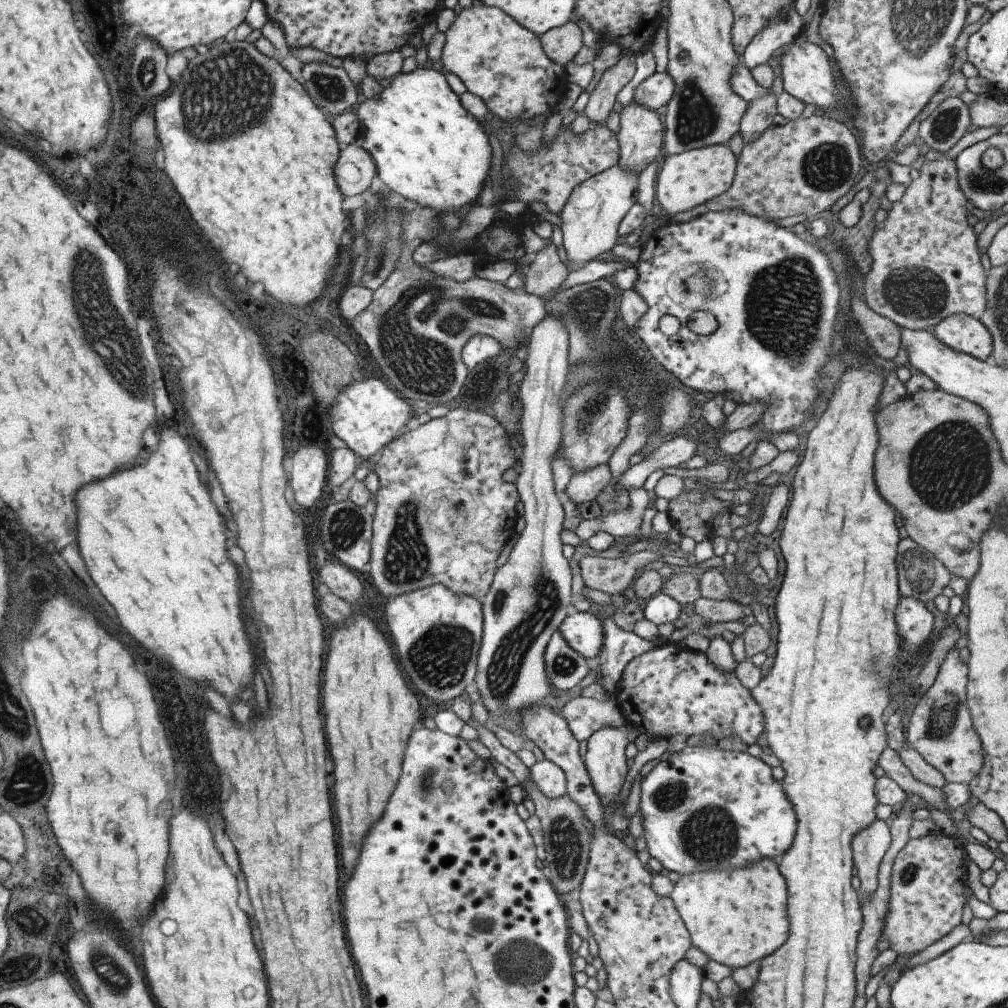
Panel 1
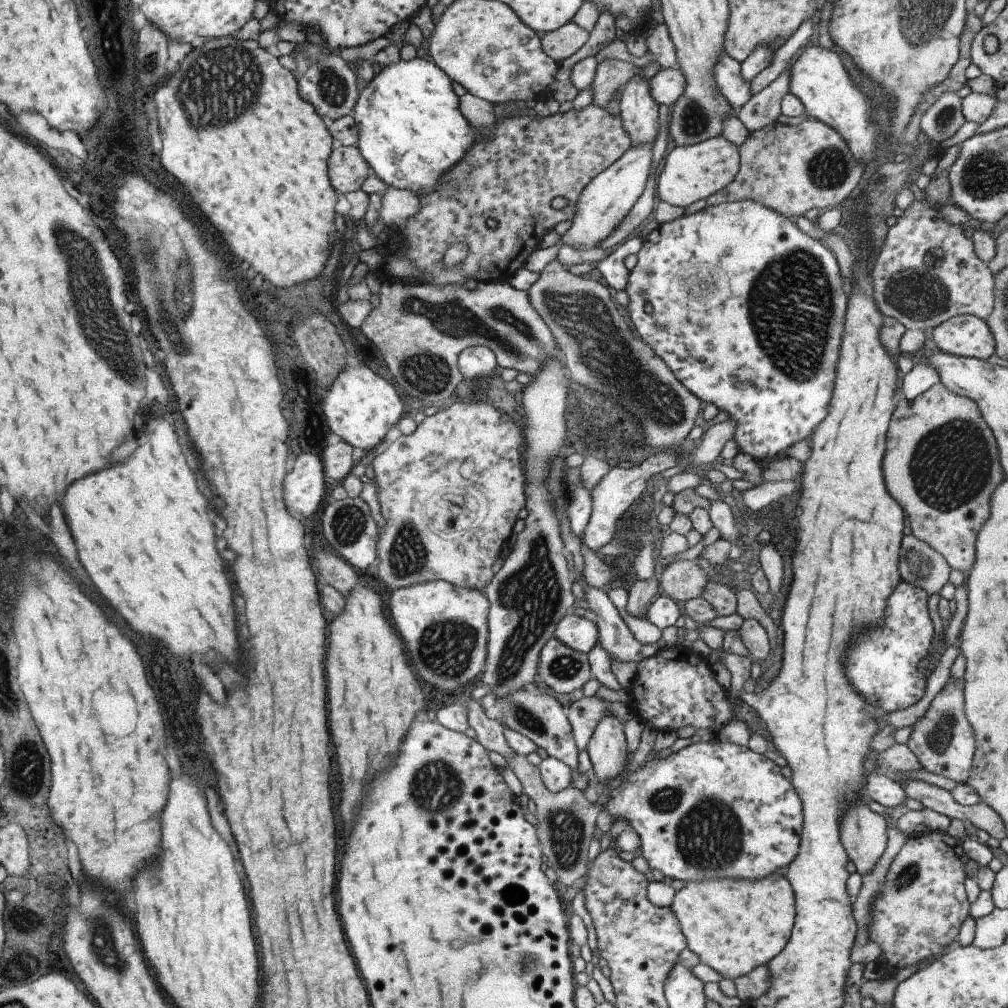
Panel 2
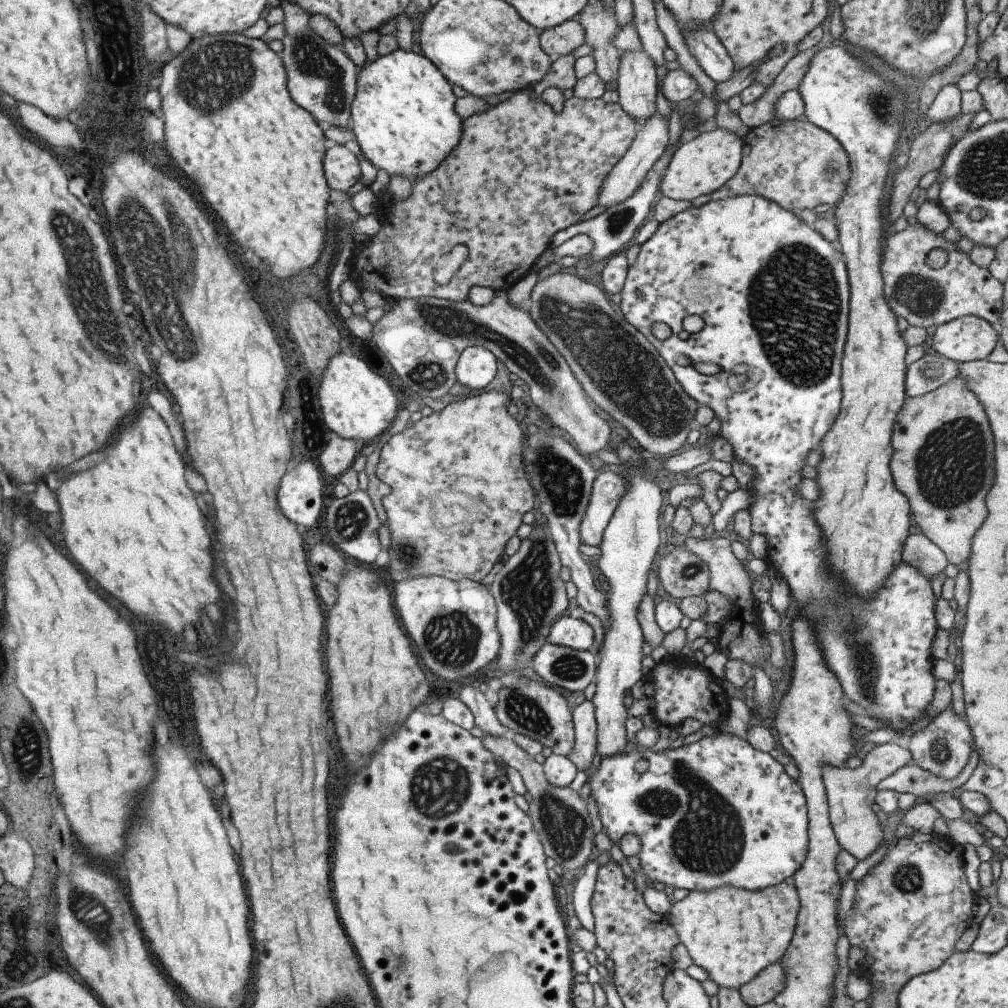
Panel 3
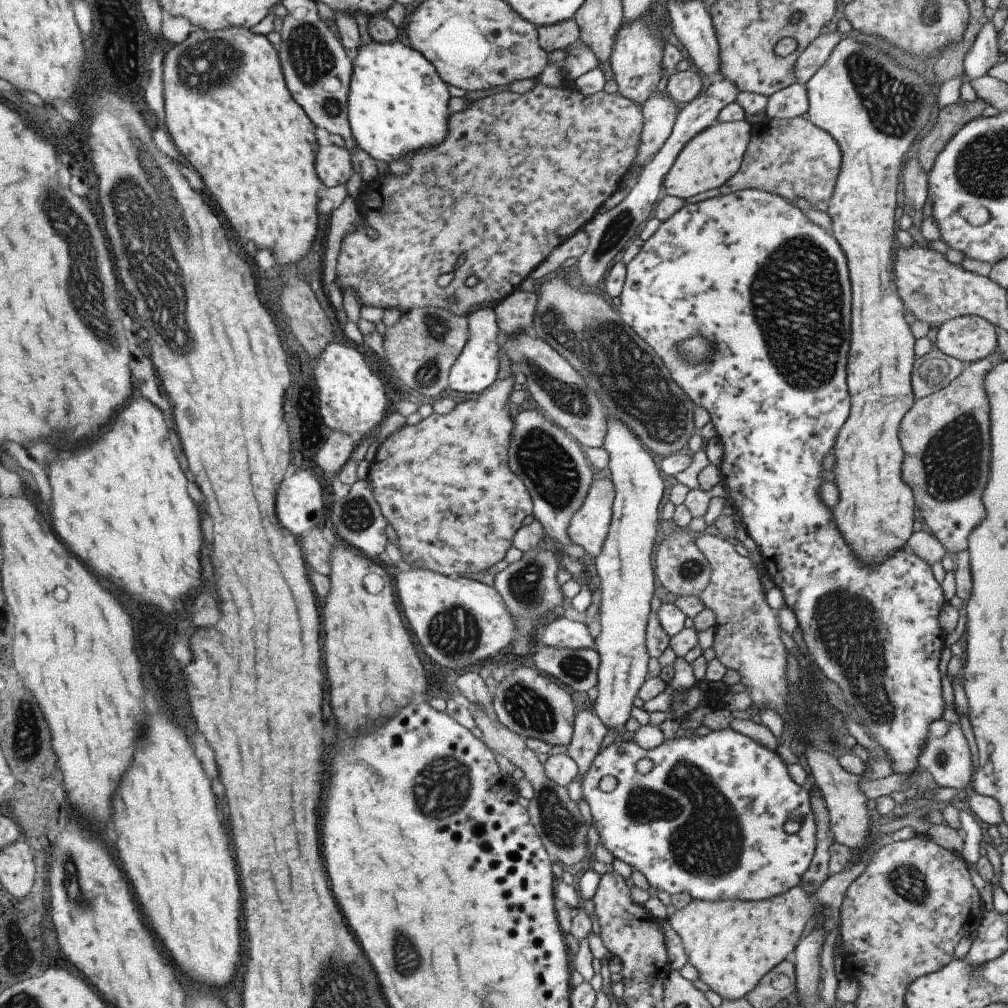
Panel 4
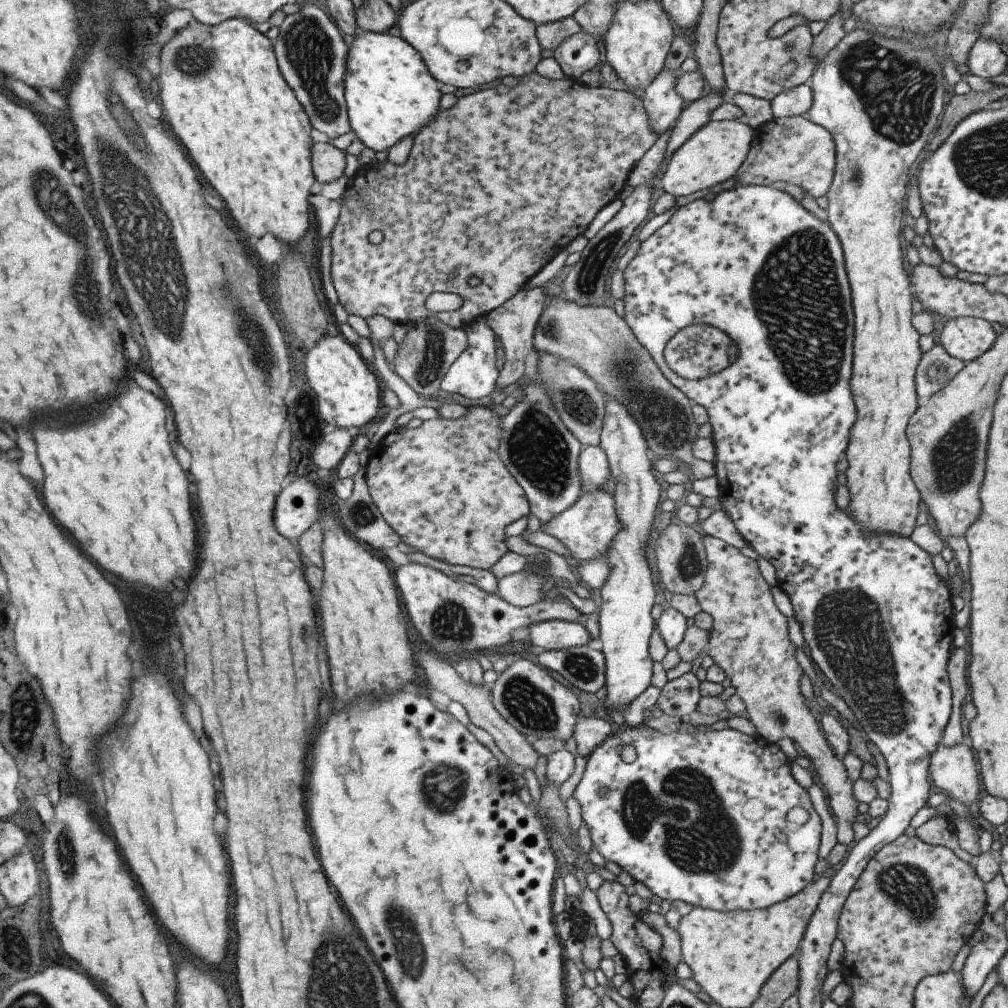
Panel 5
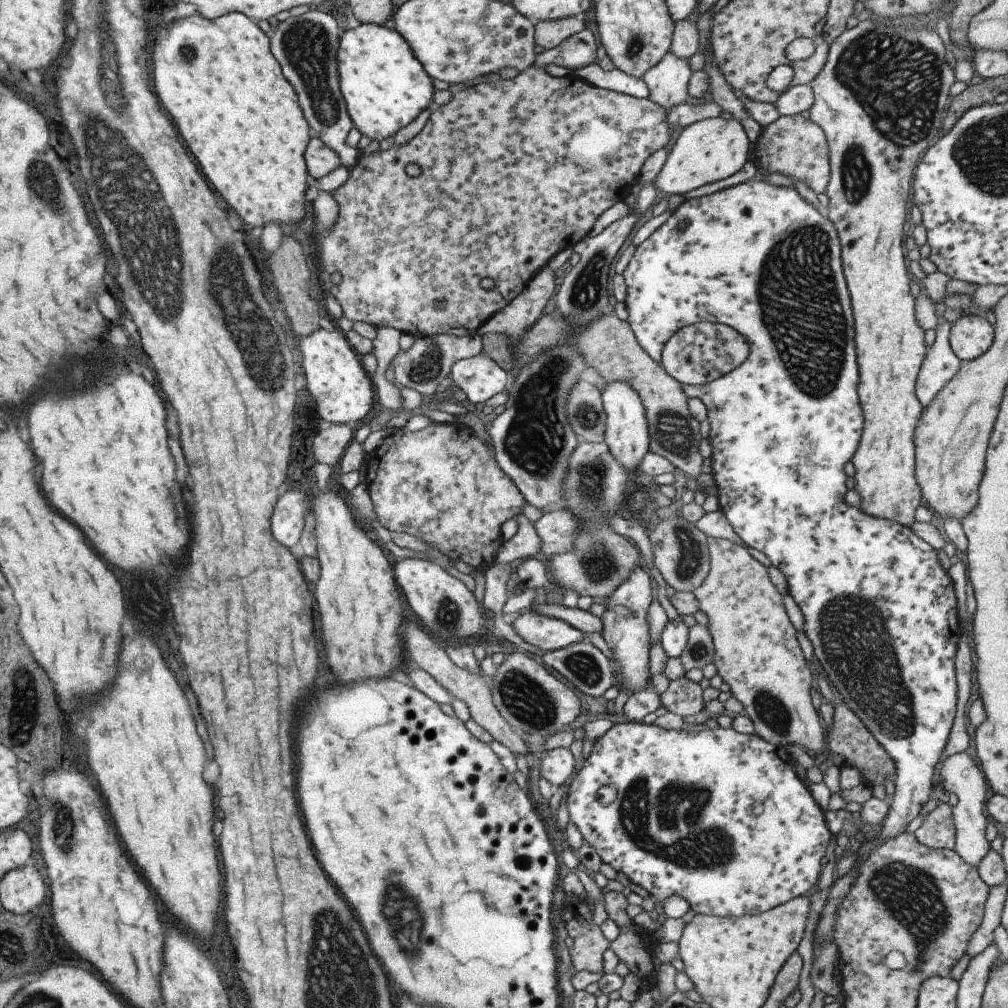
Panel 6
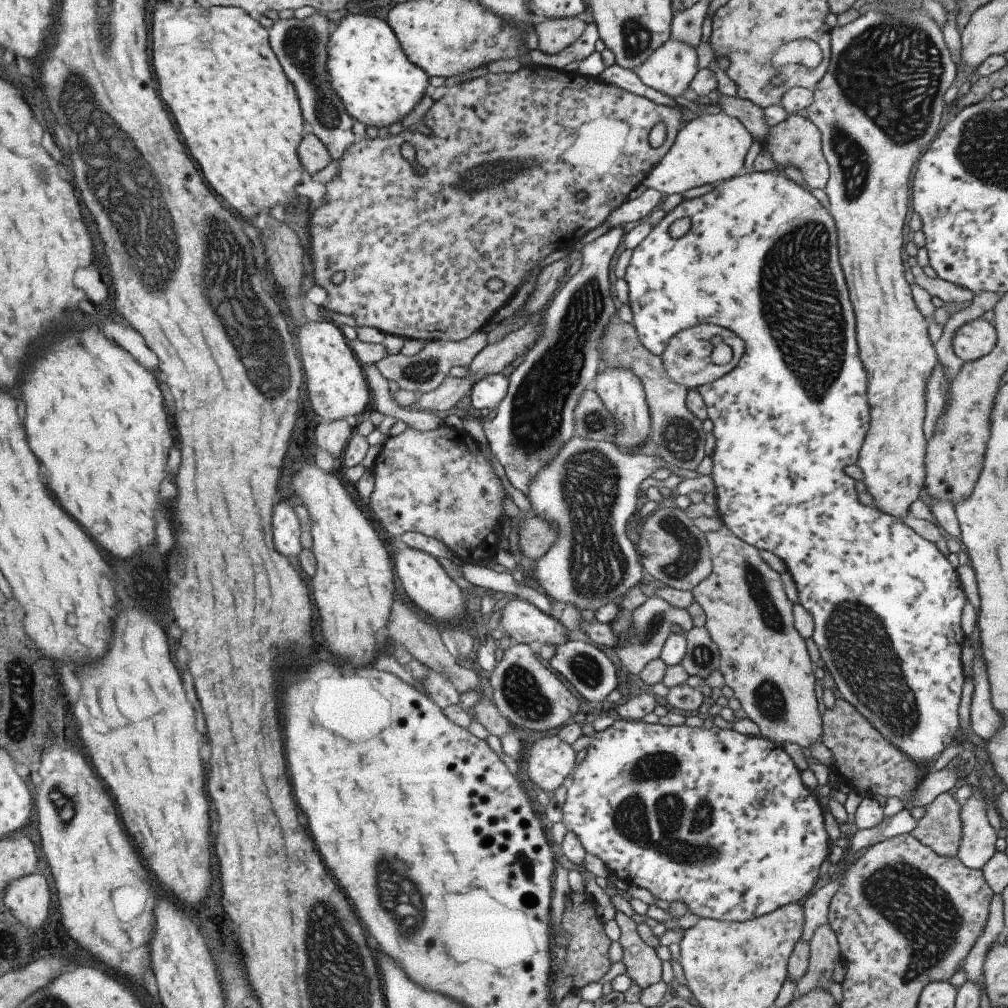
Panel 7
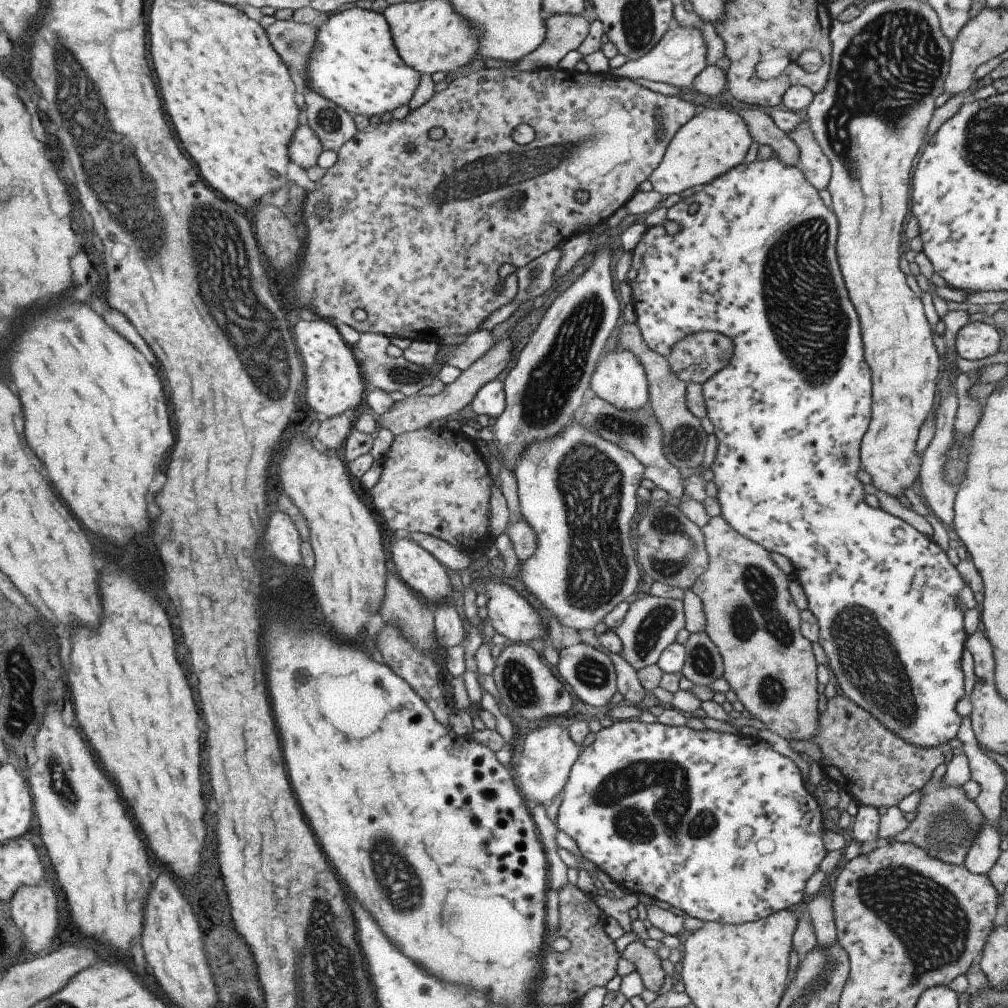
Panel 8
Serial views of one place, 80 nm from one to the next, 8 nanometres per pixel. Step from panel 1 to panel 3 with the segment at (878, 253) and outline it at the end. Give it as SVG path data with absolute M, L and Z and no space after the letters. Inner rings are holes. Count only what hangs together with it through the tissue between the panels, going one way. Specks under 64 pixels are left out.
M917 221L913 226L904 224L901 232L891 232L884 239L883 258L881 258L881 274L883 274L883 298L889 302L893 314L905 320L908 325L932 330L933 328L950 322L955 318L972 315L987 323L994 328L999 324L999 312L1001 312L1001 298L1003 296L1003 286L986 268L973 266L967 260L967 254L959 252L955 248L955 243L945 240L942 234L935 234L921 226ZM943 248L947 251L947 260L940 269L930 268L925 264L925 258L930 250Z

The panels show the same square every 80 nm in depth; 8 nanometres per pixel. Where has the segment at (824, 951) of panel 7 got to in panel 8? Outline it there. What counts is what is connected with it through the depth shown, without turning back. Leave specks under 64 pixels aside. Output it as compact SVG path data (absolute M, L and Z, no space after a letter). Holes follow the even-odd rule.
M831 890L822 891L820 896L816 895L806 906L806 912L810 917L816 938L816 946L819 949L827 949L836 943L836 928L834 927L830 905L831 897Z

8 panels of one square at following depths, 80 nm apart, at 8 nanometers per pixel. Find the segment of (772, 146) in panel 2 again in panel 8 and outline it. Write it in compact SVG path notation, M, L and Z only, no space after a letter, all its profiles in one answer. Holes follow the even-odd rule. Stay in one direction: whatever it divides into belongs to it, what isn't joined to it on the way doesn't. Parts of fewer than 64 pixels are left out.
M801 121L786 136L798 150L797 168L816 191L825 189L830 179L830 164L819 148L808 121Z

